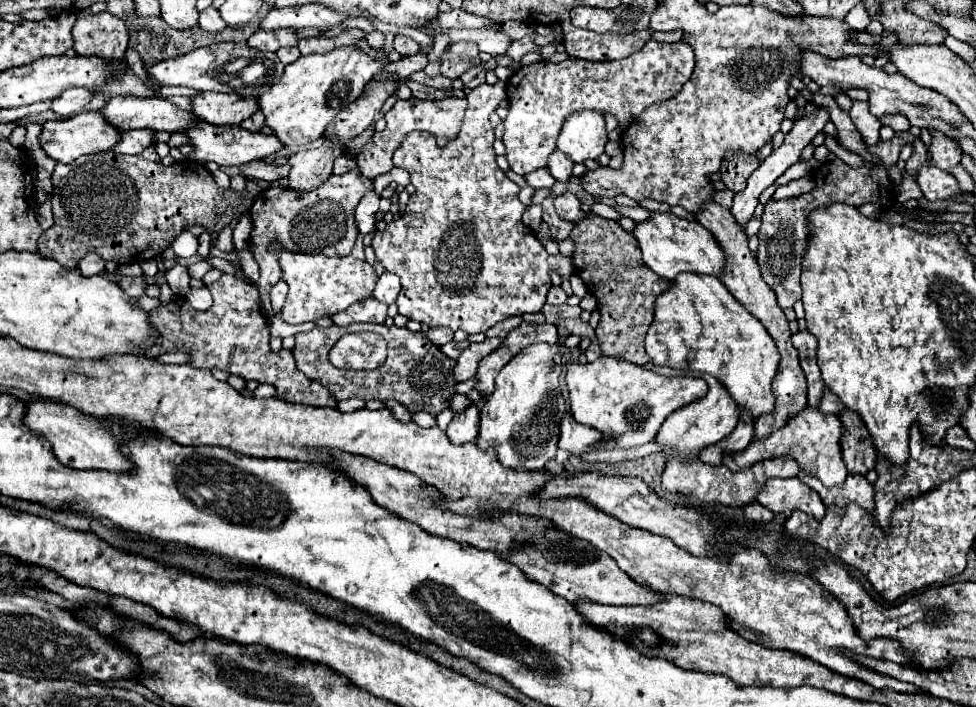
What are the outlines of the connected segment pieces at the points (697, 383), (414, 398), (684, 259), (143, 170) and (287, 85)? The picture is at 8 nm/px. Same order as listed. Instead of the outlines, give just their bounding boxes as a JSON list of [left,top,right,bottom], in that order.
[[567,357,707,449],[293,325,457,415],[633,213,725,281],[37,147,251,269],[261,47,402,147]]

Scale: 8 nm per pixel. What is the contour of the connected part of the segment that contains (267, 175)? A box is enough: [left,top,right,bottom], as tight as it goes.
[241,161,291,181]

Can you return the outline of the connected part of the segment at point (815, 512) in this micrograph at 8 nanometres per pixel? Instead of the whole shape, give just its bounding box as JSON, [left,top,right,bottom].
[757,477,825,519]

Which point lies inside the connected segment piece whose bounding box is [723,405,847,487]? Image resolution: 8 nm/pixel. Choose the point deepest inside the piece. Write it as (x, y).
(812, 438)

